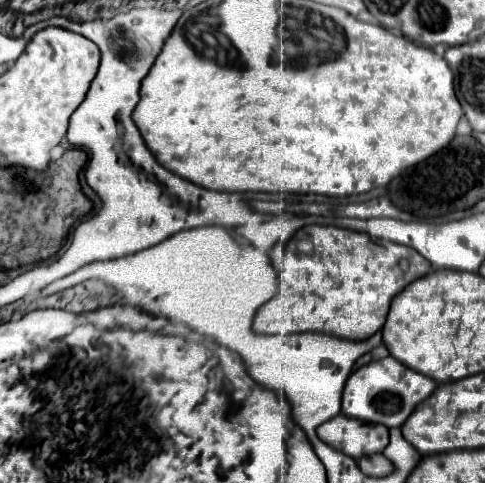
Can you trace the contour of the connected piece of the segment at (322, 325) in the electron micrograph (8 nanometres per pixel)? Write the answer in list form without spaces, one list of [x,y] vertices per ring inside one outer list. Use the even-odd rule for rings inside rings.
[[[323,225],[301,227],[287,243],[273,247],[271,259],[281,275],[279,291],[253,321],[253,331],[265,335],[317,331],[357,341],[371,337],[383,327],[391,297],[431,271],[415,249]]]

